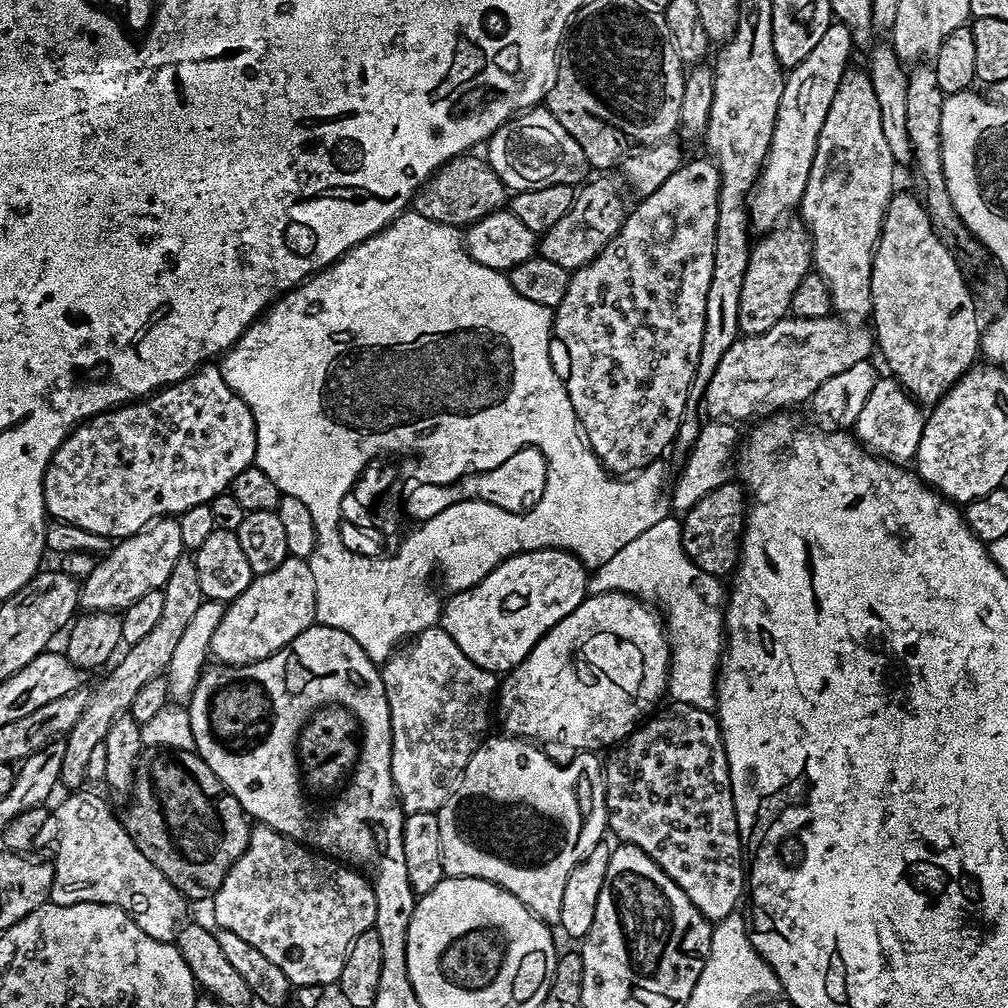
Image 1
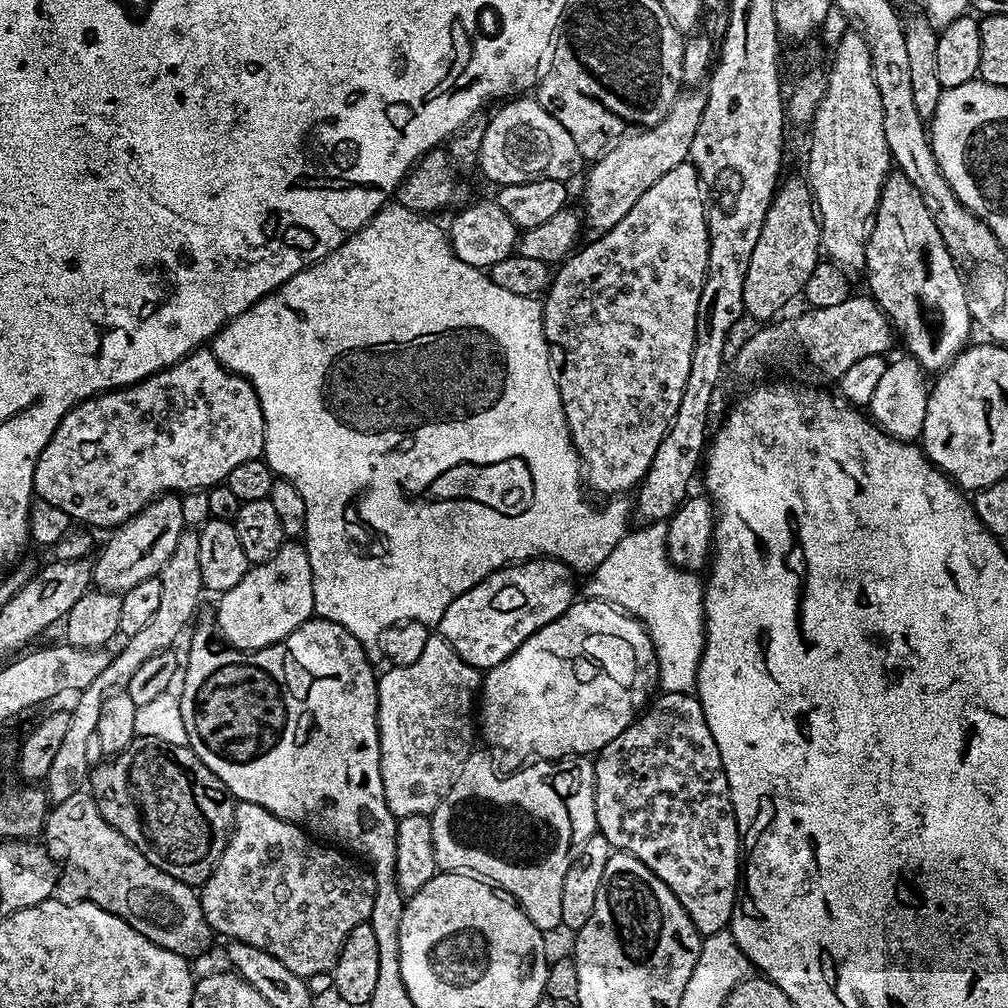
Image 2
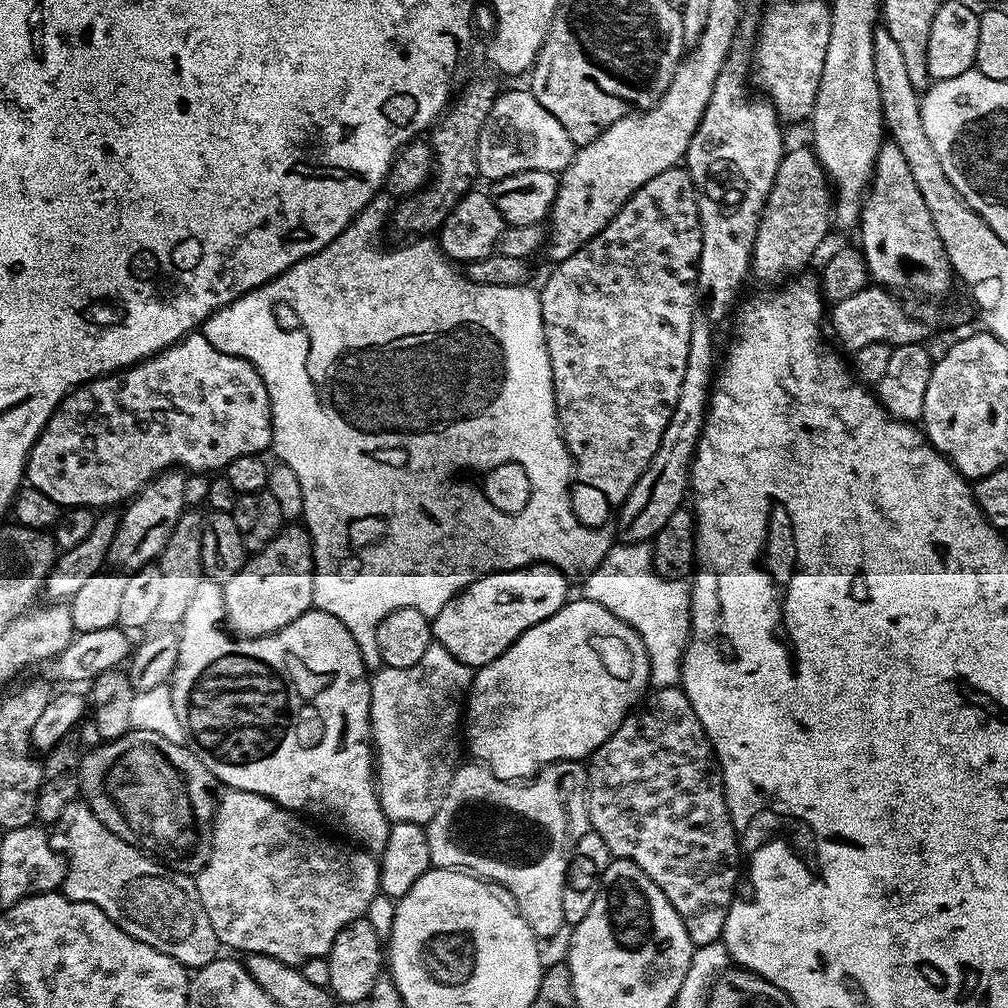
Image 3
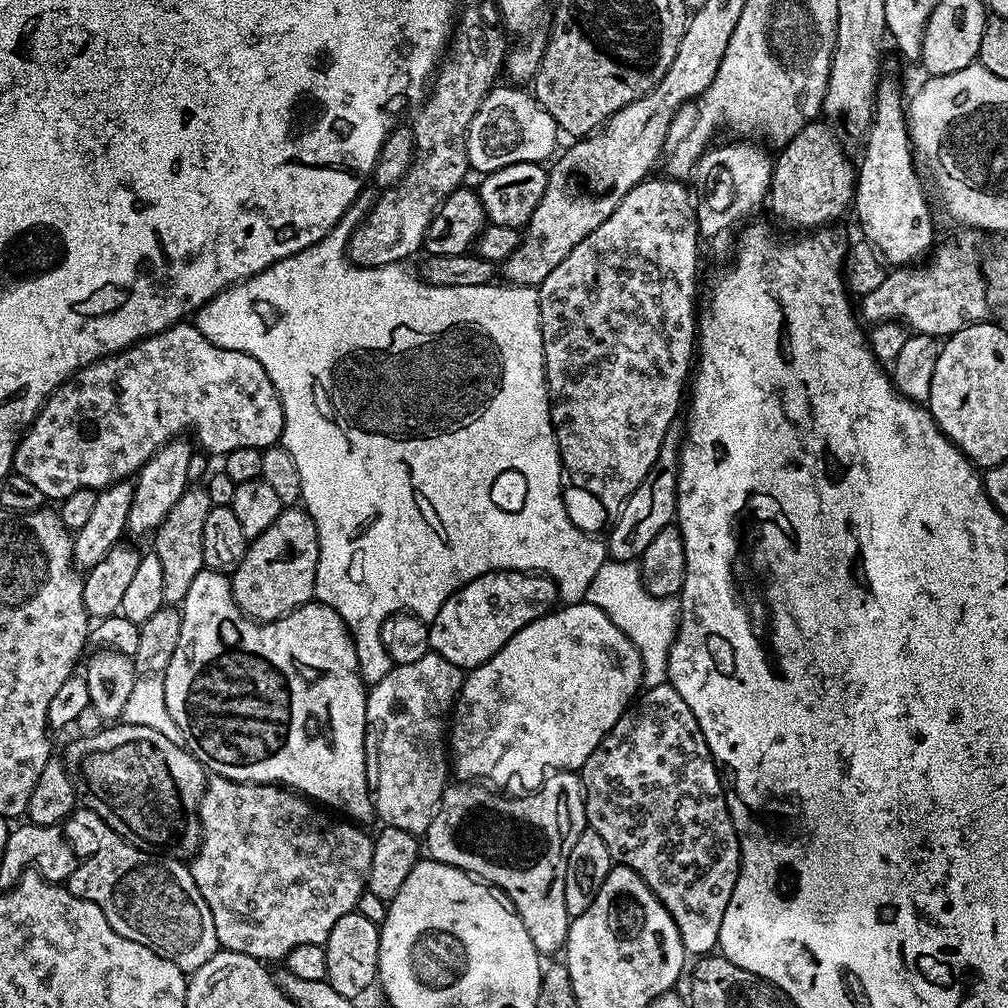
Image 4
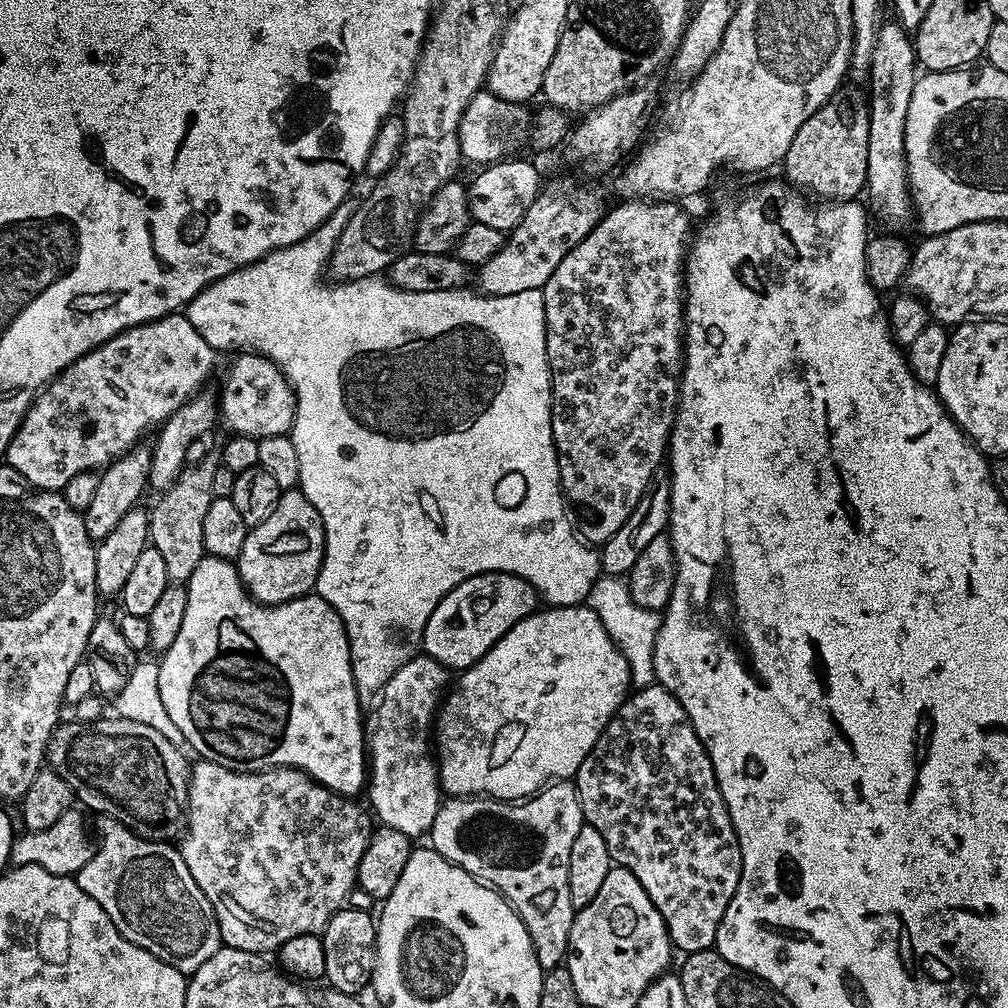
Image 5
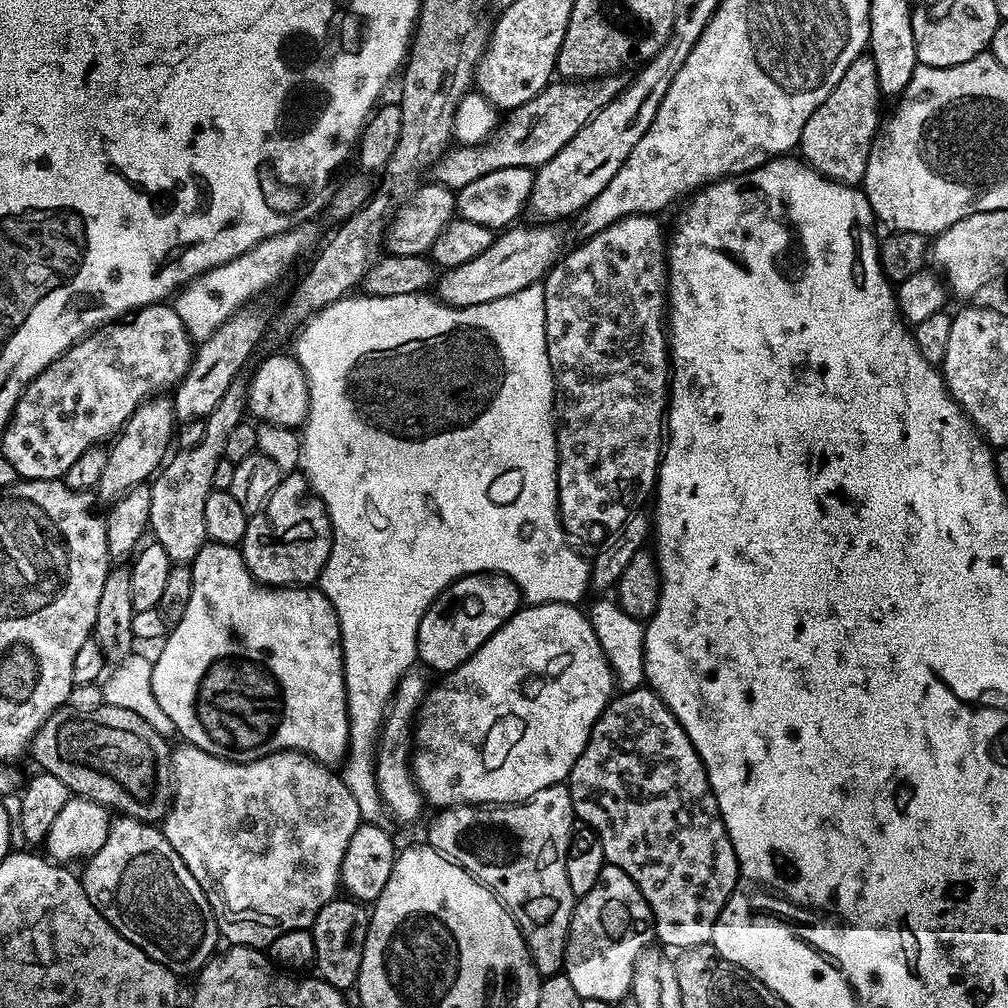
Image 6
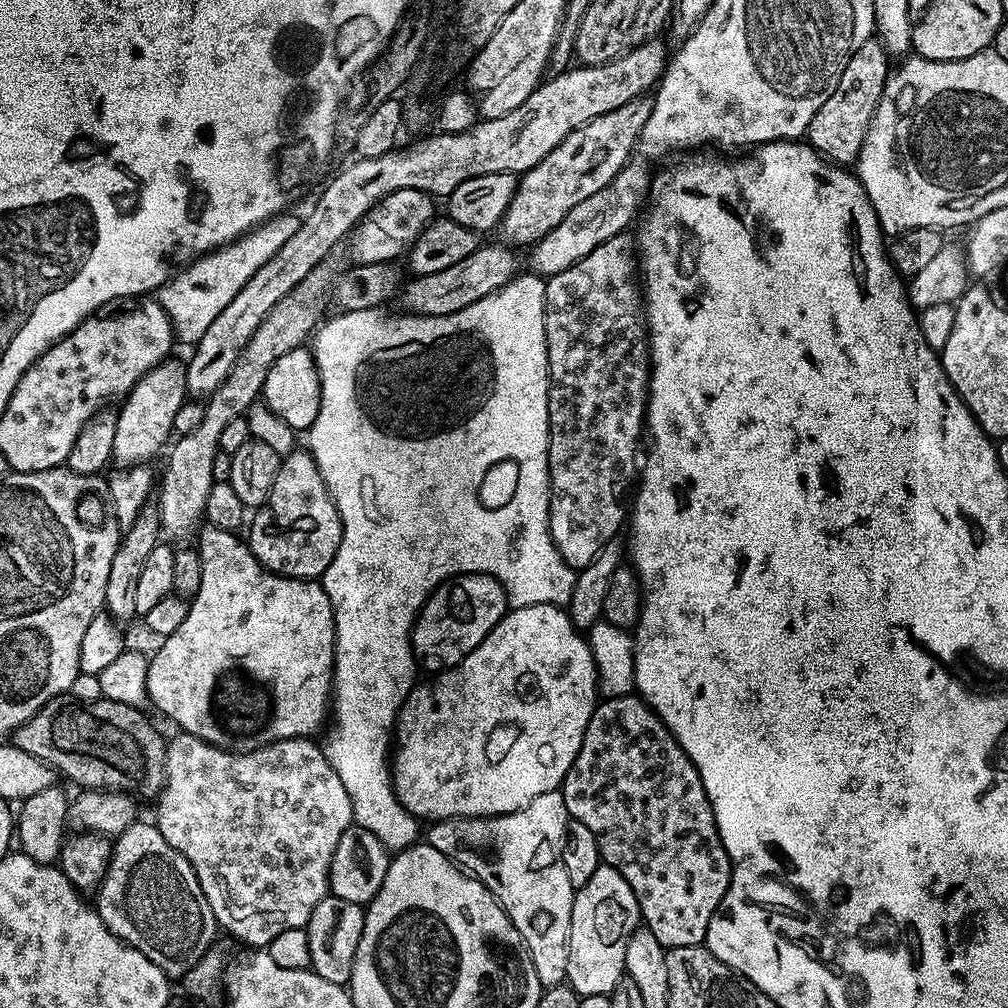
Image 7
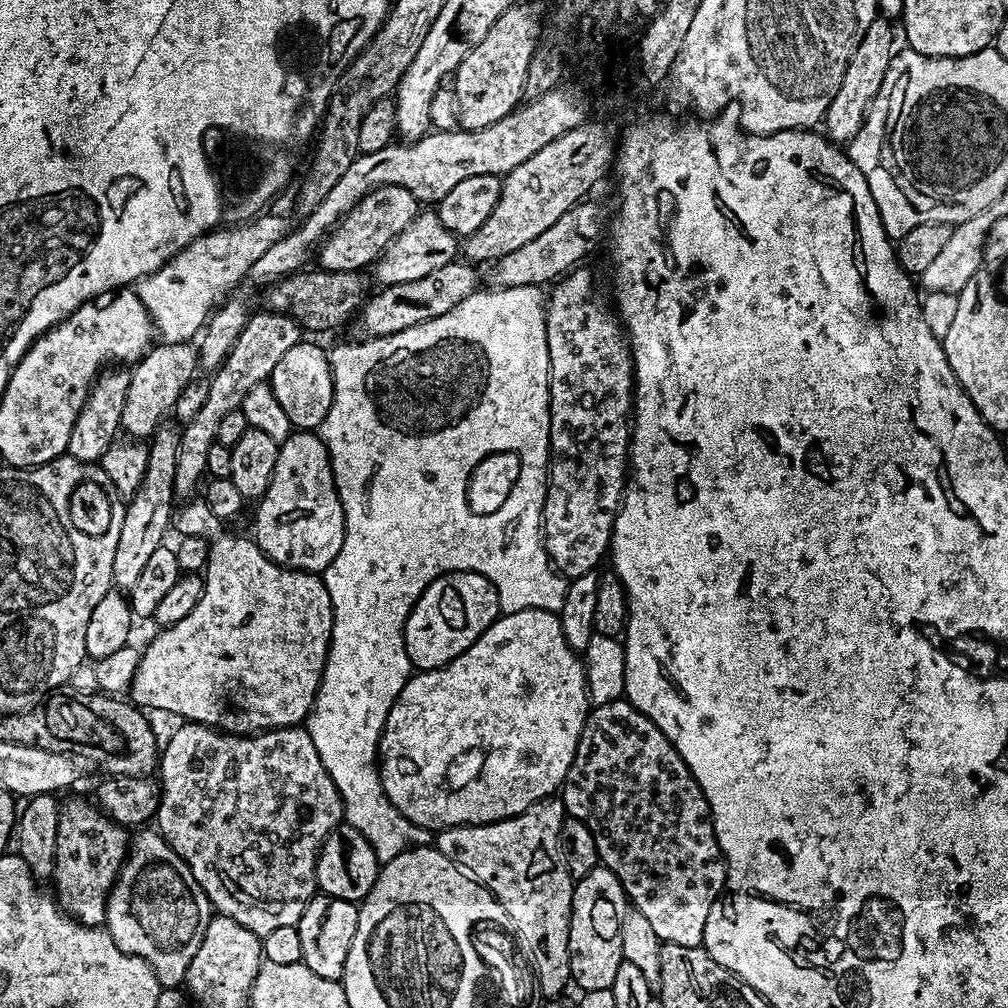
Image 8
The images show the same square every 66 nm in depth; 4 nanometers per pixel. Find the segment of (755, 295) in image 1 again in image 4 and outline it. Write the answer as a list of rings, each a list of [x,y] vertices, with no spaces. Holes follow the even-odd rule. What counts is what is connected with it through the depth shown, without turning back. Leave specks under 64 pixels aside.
[[[813,122],[798,133],[789,144],[779,149],[772,170],[772,186],[770,189],[770,204],[772,200],[772,212],[784,224],[796,228],[792,230],[819,230],[831,225],[831,220],[836,220],[844,211],[853,207],[856,199],[856,174],[857,165],[848,161],[836,132],[831,128],[833,125]]]

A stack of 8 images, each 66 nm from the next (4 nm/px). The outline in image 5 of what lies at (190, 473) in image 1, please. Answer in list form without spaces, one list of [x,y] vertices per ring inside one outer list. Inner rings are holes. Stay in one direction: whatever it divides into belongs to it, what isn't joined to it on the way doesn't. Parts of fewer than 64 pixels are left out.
[[[169,314],[119,332],[92,352],[78,357],[56,379],[48,381],[18,426],[8,447],[6,462],[14,466],[33,489],[60,492],[74,474],[103,469],[137,447],[143,432],[151,433],[169,420],[178,406],[203,389],[200,387],[207,382],[216,364],[216,356],[217,349],[211,348],[202,334],[190,326],[184,314]],[[240,354],[237,356],[240,357],[232,364],[232,377],[228,380],[228,389],[224,392],[224,401],[221,399],[218,404],[219,411],[222,413],[222,424],[224,420],[225,426],[229,428],[227,431],[237,436],[263,438],[289,435],[296,417],[296,396],[292,392],[292,387],[288,385],[284,372],[267,356],[259,354]]]

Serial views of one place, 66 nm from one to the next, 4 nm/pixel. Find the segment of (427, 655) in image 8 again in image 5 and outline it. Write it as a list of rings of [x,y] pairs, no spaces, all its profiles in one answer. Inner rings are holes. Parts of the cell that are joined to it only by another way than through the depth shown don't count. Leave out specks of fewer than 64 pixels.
[[[483,572],[463,580],[438,606],[426,622],[422,633],[423,651],[449,670],[469,668],[486,654],[522,618],[538,608],[538,593],[532,583],[509,572]]]

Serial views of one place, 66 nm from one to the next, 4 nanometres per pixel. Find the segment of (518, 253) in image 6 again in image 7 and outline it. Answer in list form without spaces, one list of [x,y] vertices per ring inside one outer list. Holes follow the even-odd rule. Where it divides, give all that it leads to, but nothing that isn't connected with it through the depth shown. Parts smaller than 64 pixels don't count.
[[[503,242],[497,244],[485,243],[477,248],[470,258],[462,258],[454,266],[446,266],[446,270],[438,270],[438,274],[426,274],[425,276],[412,276],[401,287],[398,293],[398,301],[405,313],[414,316],[445,316],[454,314],[482,298],[486,294],[496,292],[502,286],[506,286],[517,275],[516,256],[511,247]]]

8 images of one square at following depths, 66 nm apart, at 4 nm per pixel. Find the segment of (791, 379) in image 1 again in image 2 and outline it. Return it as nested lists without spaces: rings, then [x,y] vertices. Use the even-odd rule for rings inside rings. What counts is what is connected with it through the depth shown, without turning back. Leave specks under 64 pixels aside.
[[[856,294],[849,295],[846,302],[838,302],[838,306],[826,306],[825,308],[808,308],[804,310],[801,316],[792,316],[789,320],[785,318],[777,319],[775,322],[765,323],[744,345],[740,348],[740,353],[736,356],[736,372],[740,376],[760,376],[763,372],[768,372],[771,368],[784,368],[787,364],[796,364],[799,360],[808,360],[808,364],[812,368],[817,368],[826,379],[832,380],[832,382],[839,381],[842,374],[846,374],[846,370],[850,370],[850,366],[854,366],[854,362],[858,362],[862,358],[870,358],[871,356],[884,356],[887,353],[887,348],[891,346],[892,340],[894,341],[894,329],[888,322],[888,315],[876,305],[875,300],[871,295],[863,294],[864,296],[856,296]]]

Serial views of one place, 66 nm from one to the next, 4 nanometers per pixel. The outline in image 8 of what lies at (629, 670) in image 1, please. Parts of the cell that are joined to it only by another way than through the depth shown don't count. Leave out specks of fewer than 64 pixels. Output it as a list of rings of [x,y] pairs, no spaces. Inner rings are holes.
[[[528,609],[501,614],[466,651],[458,654],[458,658],[454,658],[441,668],[425,672],[417,671],[408,677],[406,686],[402,686],[402,694],[398,694],[394,706],[390,706],[390,714],[386,718],[386,726],[380,736],[378,767],[382,790],[391,804],[406,818],[410,818],[410,822],[429,830],[453,828],[459,824],[492,824],[495,820],[517,816],[525,812],[534,802],[551,797],[555,793],[552,791],[555,788],[557,791],[563,785],[589,711],[590,701],[584,662],[577,652],[570,650],[566,634],[562,634],[559,615],[546,609]]]

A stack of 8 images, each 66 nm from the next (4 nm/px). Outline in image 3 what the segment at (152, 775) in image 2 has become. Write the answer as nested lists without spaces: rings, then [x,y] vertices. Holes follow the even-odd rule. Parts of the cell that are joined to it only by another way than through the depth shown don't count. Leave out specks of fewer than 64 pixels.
[[[132,728],[126,734],[122,734],[116,740],[106,740],[89,748],[80,757],[80,796],[83,803],[92,809],[92,813],[118,838],[122,838],[130,846],[134,846],[140,852],[145,853],[167,866],[173,872],[187,872],[195,874],[204,869],[206,862],[212,853],[212,822],[216,819],[216,802],[218,799],[218,781],[216,775],[209,770],[192,752],[192,749],[184,744],[170,742],[170,738],[162,738],[162,734],[154,734],[150,730],[138,730]]]

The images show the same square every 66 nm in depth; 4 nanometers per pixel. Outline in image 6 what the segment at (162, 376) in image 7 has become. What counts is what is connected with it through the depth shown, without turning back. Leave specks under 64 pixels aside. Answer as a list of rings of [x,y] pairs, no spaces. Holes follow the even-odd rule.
[[[155,396],[144,401],[124,424],[123,429],[113,439],[112,448],[107,451],[106,467],[96,487],[97,497],[105,504],[112,504],[129,492],[134,486],[147,483],[167,457],[168,446],[174,436],[176,419],[173,414],[171,399]],[[166,454],[166,455],[165,455]]]

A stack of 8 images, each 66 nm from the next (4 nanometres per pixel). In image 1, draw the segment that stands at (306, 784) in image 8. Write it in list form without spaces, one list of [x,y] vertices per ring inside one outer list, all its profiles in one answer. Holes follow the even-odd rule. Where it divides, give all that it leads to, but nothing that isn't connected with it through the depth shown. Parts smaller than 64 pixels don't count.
[[[261,823],[249,831],[246,850],[230,866],[222,886],[211,897],[211,904],[216,928],[231,930],[238,938],[250,942],[250,946],[270,958],[270,962],[286,974],[289,985],[296,988],[335,985],[342,974],[342,966],[346,966],[350,946],[358,934],[373,931],[376,922],[376,899],[367,876]]]

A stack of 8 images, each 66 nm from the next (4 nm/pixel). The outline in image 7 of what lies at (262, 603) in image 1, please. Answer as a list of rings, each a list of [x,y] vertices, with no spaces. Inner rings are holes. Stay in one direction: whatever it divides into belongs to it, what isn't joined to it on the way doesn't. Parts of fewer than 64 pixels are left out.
[[[293,450],[280,461],[278,478],[274,478],[274,486],[268,495],[267,504],[263,504],[251,517],[247,525],[246,543],[249,550],[258,558],[260,565],[279,576],[289,576],[299,580],[314,580],[323,577],[326,566],[334,558],[342,538],[342,522],[336,509],[336,503],[328,492],[326,482],[314,462],[311,452]]]

